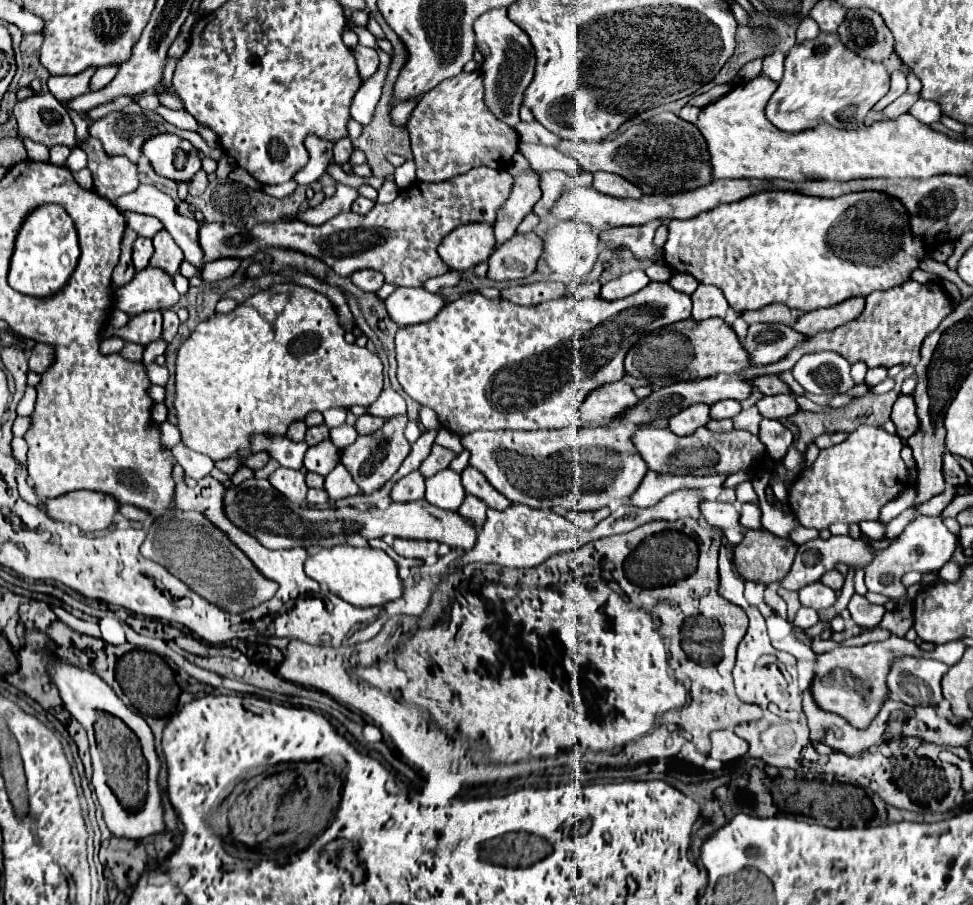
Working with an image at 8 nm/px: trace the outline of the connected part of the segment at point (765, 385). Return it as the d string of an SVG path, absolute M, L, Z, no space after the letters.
M773 374L757 376L757 378L751 378L749 382L751 382L753 388L757 388L759 392L763 392L765 396L773 396L773 394L787 394L787 392L789 392L789 386L787 386L779 376L773 376Z

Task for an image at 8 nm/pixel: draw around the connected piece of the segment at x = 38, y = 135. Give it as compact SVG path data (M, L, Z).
M43 92L17 102L13 116L19 128L17 138L29 138L49 148L55 144L75 148L75 124L53 94Z

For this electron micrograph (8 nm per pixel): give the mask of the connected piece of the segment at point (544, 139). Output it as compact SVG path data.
M519 122L519 126L515 128L519 138L523 142L533 142L533 144L543 144L543 146L559 146L561 138L555 136L553 132L547 132L547 128L543 128L539 122L531 122L531 124L525 124L525 122Z

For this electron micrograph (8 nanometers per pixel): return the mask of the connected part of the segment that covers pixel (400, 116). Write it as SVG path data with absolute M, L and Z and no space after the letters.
M409 100L409 102L399 102L393 112L391 112L391 120L393 120L393 126L405 126L413 108L415 108L417 100Z

